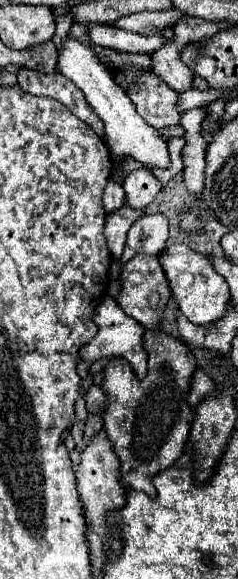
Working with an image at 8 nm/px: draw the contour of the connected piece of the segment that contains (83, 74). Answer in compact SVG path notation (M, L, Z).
M68 35L62 41L60 53L58 53L58 71L62 71L68 79L72 79L84 91L86 101L96 111L96 115L104 121L106 125L104 141L110 147L110 153L114 157L132 157L140 165L154 167L154 169L170 167L166 139L136 113L136 107L132 105L128 95L116 85L112 73L106 67L102 67L102 63L96 59L96 53L88 45Z

